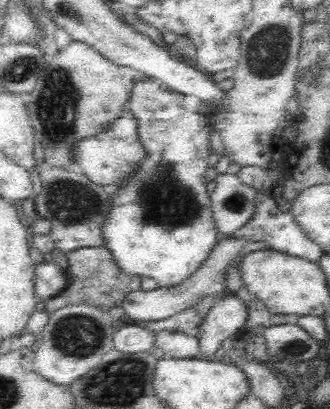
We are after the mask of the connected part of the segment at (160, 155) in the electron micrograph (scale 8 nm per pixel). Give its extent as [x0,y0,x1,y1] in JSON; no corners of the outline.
[104,79,219,288]

